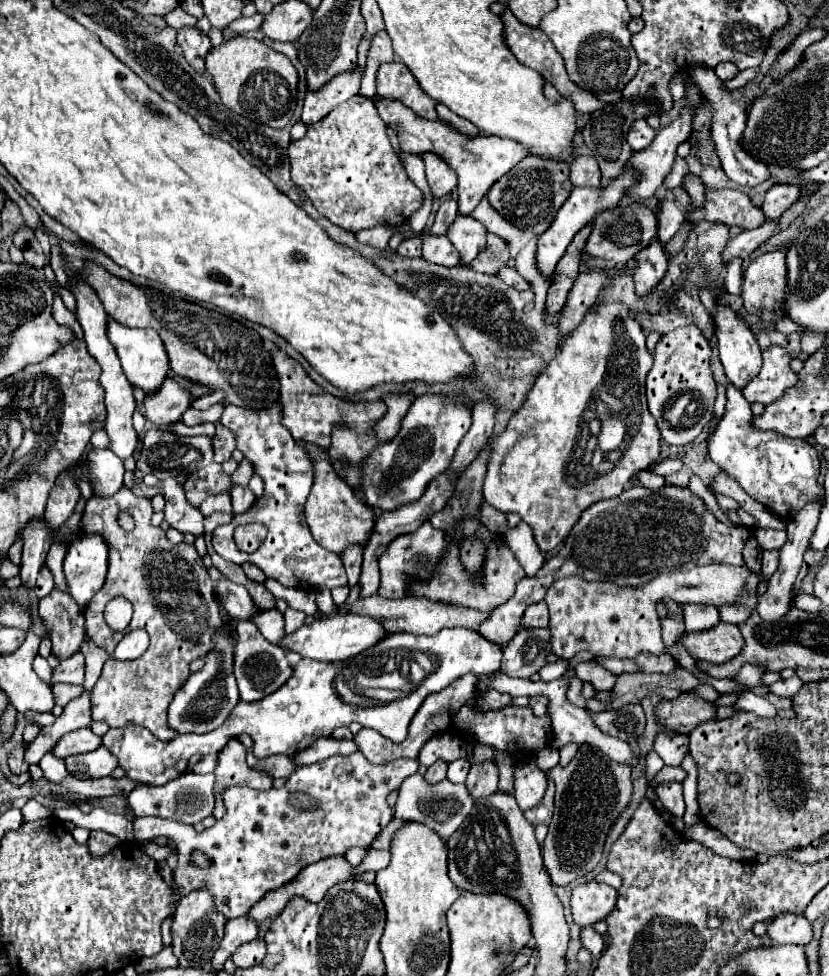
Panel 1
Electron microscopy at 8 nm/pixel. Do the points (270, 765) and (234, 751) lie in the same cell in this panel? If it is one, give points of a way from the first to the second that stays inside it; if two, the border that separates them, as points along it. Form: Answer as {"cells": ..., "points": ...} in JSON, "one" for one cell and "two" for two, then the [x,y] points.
{"cells":"two","points":[[248,751],[248,767],[253,770],[263,771],[264,773],[266,773],[266,775],[269,775],[273,778]]}

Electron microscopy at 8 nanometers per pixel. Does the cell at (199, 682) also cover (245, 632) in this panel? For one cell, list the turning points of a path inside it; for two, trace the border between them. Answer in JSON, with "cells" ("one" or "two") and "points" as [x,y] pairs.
{"cells":"two","points":[[235,634],[235,645],[233,648],[233,674],[236,678],[237,688],[241,700]]}

